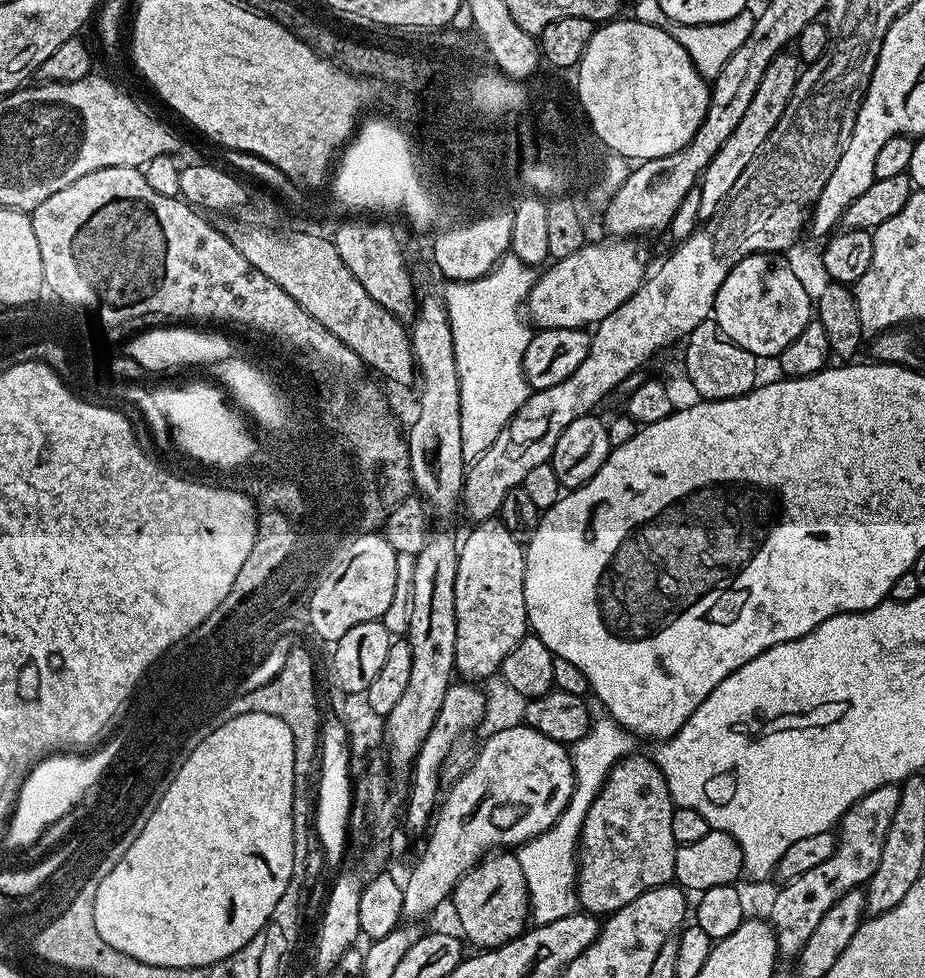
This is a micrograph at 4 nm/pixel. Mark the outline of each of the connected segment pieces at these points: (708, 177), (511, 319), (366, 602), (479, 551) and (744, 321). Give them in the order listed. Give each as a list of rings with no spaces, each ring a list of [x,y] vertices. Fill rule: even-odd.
[[[788,50],[779,52],[774,58],[774,62],[770,62],[770,66],[766,66],[766,74],[762,74],[762,82],[746,110],[748,128],[734,128],[733,133],[726,138],[726,142],[722,144],[721,149],[709,162],[707,170],[701,176],[702,200],[698,209],[701,221],[709,220],[709,218],[716,215],[722,205],[728,201],[728,193],[731,192],[739,174],[742,174],[742,170],[760,152],[766,138],[770,136],[770,131],[774,130],[774,126],[782,118],[788,100],[794,94],[794,86],[797,80],[800,79],[801,71],[802,61],[800,57]]]
[[[509,254],[482,278],[453,280],[443,285],[445,288],[444,292],[442,291],[442,299],[452,327],[454,354],[460,379],[462,454],[465,461],[477,460],[491,446],[494,438],[498,438],[500,431],[511,422],[518,409],[528,401],[530,389],[528,379],[524,376],[524,351],[532,341],[534,332],[521,312],[522,302],[527,301],[528,292],[534,286],[537,275],[537,269],[533,265],[522,262],[518,257]]]
[[[379,531],[356,534],[353,537],[345,546],[344,553],[331,561],[332,569],[315,581],[316,589],[313,590],[312,597],[306,600],[307,623],[312,624],[313,630],[329,642],[340,640],[342,634],[346,634],[346,630],[353,626],[358,626],[358,622],[383,618],[386,610],[390,610],[394,586],[398,582],[398,554],[390,546],[388,539]]]
[[[499,518],[481,520],[458,548],[456,561],[458,574],[454,578],[454,610],[458,626],[458,642],[456,643],[456,672],[465,681],[484,682],[499,673],[502,662],[523,636],[529,635],[528,611],[526,610],[526,594],[524,579],[526,578],[526,562],[524,561],[525,545],[514,542],[514,538],[502,526]]]
[[[755,252],[742,258],[742,262],[738,262],[738,266],[734,266],[730,274],[726,274],[726,282],[722,282],[716,295],[714,319],[724,336],[738,347],[744,348],[757,358],[763,356],[776,358],[814,319],[814,302],[807,296],[805,290],[802,290],[802,283],[794,276],[783,255]]]

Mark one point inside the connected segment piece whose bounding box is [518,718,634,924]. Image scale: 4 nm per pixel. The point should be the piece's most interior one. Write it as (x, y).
(549, 861)

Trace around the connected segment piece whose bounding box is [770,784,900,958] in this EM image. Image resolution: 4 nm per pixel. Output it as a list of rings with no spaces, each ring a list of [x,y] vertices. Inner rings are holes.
[[[895,784],[878,786],[878,790],[870,790],[846,814],[840,817],[838,839],[834,854],[822,862],[822,866],[814,866],[807,874],[787,881],[784,888],[772,900],[772,916],[770,923],[776,932],[776,946],[788,958],[795,957],[797,952],[806,946],[806,938],[814,934],[822,914],[842,898],[851,888],[867,885],[868,879],[878,870],[878,858],[882,858],[882,842],[886,842],[886,830],[890,830],[890,818],[894,818],[894,810],[898,810],[899,787]]]

